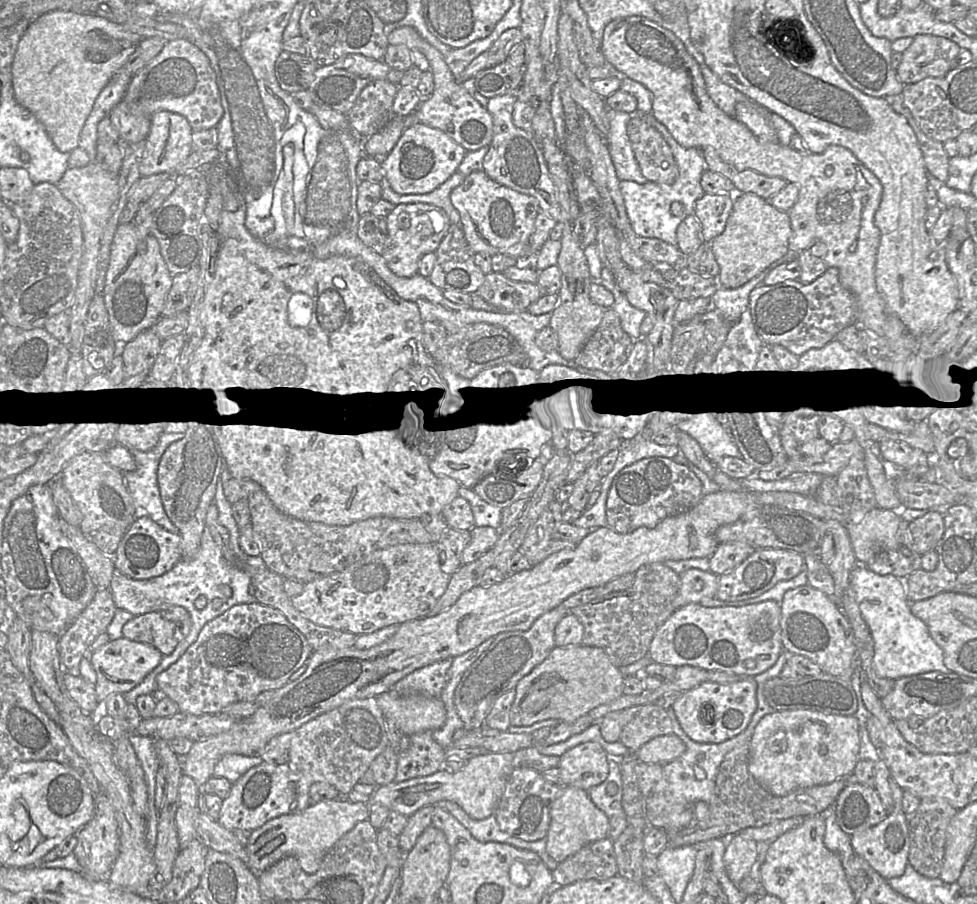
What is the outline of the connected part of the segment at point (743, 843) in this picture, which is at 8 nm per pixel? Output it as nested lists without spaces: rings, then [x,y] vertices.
[[[736,833],[728,844],[723,860],[730,880],[739,884],[749,873],[757,859],[757,842]]]

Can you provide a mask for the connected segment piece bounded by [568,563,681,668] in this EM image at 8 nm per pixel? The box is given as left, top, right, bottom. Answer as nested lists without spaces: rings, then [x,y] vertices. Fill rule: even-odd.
[[[652,563],[642,566],[635,572],[635,580],[630,588],[599,596],[588,604],[574,607],[568,611],[575,615],[584,627],[582,644],[602,648],[610,661],[620,668],[633,664],[648,654],[657,629],[676,610],[674,600],[679,593],[680,585],[679,574],[663,563]]]

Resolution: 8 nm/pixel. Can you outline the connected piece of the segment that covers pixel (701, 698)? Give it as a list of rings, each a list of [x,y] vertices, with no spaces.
[[[752,678],[722,684],[706,681],[685,691],[672,709],[683,731],[695,742],[719,744],[743,732],[757,708],[757,683]]]

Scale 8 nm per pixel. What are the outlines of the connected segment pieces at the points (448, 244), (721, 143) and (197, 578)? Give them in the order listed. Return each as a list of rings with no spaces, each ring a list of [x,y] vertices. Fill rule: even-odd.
[[[460,224],[450,225],[435,254],[434,267],[427,278],[439,289],[474,294],[483,284],[485,274],[476,265],[475,252]]]
[[[629,16],[617,18],[610,21],[604,29],[601,50],[605,56],[606,61],[611,63],[622,74],[622,76],[629,77],[630,79],[641,83],[652,93],[653,108],[651,113],[659,122],[661,122],[667,128],[667,130],[670,132],[670,134],[678,144],[685,148],[712,148],[723,161],[734,165],[739,170],[751,169],[766,176],[780,177],[785,179],[788,183],[797,184],[799,186],[798,199],[794,206],[788,212],[792,228],[792,234],[789,239],[789,249],[796,252],[802,252],[804,250],[809,250],[816,243],[823,243],[826,246],[826,256],[823,258],[823,260],[826,263],[827,267],[838,269],[838,276],[842,286],[852,292],[856,297],[857,323],[859,323],[865,330],[872,330],[877,335],[888,339],[899,349],[918,349],[923,346],[922,340],[918,340],[913,334],[910,333],[905,324],[895,314],[888,311],[886,302],[877,289],[875,279],[875,265],[877,251],[880,245],[881,234],[880,230],[875,225],[874,215],[882,200],[883,186],[879,179],[866,166],[864,166],[849,149],[840,145],[830,145],[823,153],[804,154],[794,150],[791,146],[785,146],[781,143],[771,143],[760,140],[749,130],[747,126],[736,120],[734,117],[727,115],[713,102],[713,100],[707,93],[705,81],[702,76],[700,67],[696,60],[688,53],[683,42],[672,31],[660,26],[656,22],[651,21],[645,17]]]
[[[205,525],[200,548],[197,554],[190,559],[180,559],[172,569],[161,576],[148,580],[132,579],[118,571],[113,574],[109,587],[116,608],[125,610],[134,616],[143,615],[152,611],[159,612],[162,608],[181,606],[191,618],[191,629],[187,637],[178,643],[175,650],[168,656],[163,656],[160,664],[145,679],[124,694],[128,704],[135,704],[141,695],[151,694],[156,696],[157,676],[175,663],[185,651],[196,641],[204,625],[223,614],[226,610],[238,604],[256,603],[250,577],[241,569],[230,564],[222,554],[222,548],[212,538],[209,528]],[[221,585],[228,585],[232,589],[230,598],[225,598],[221,592]],[[199,596],[206,598],[206,605],[202,609],[195,607],[195,600]]]

